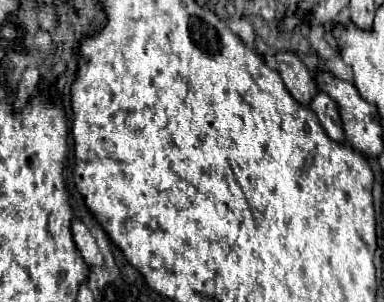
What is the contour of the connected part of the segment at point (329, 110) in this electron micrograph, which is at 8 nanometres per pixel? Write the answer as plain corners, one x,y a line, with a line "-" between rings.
317,92
309,104
309,108
317,114
321,126
325,128
325,132
329,134
329,138
333,138
335,142
343,142
345,134
343,134
343,124
339,118
339,110
337,104
325,94
325,92

